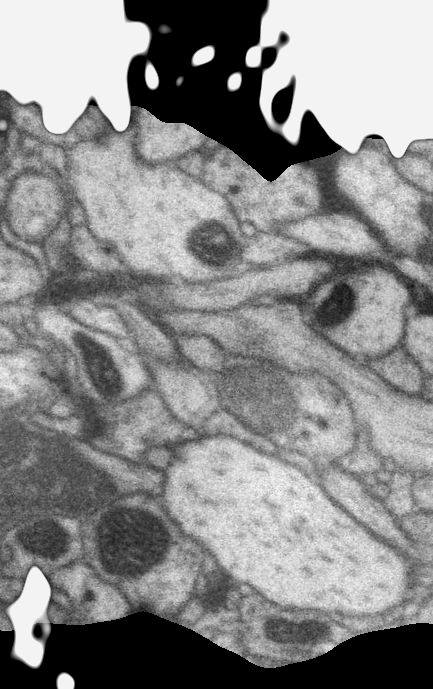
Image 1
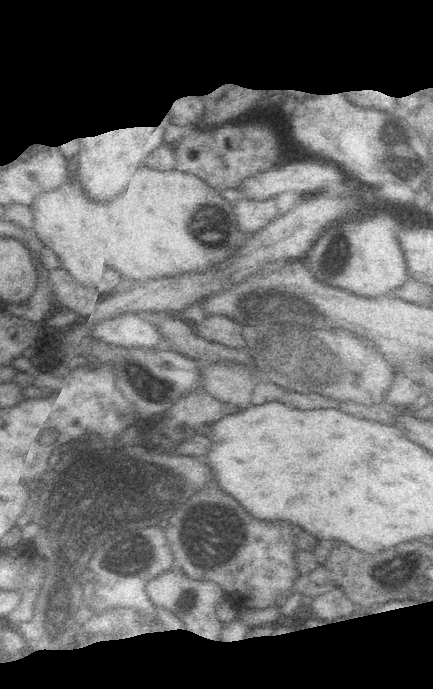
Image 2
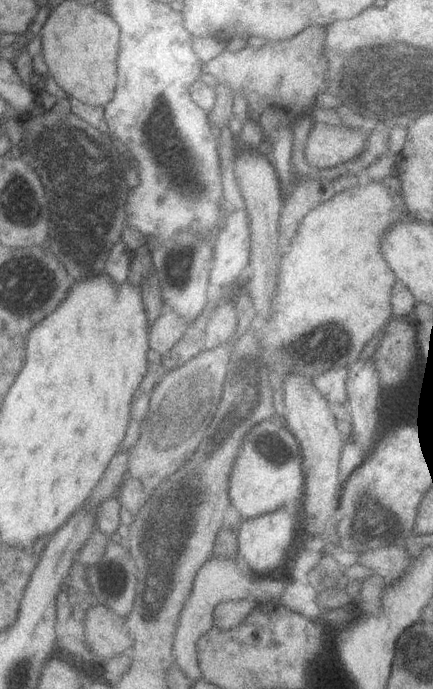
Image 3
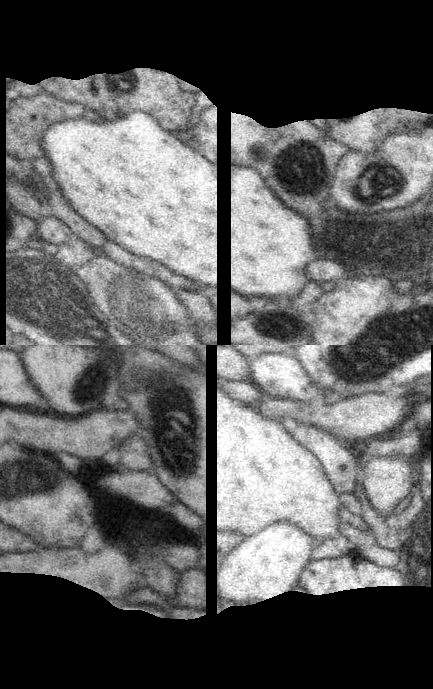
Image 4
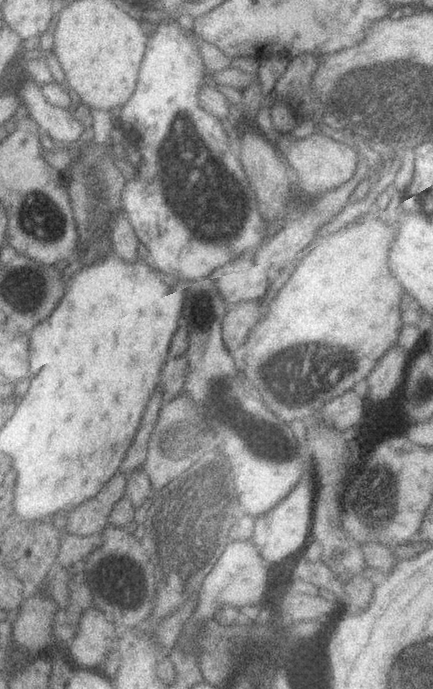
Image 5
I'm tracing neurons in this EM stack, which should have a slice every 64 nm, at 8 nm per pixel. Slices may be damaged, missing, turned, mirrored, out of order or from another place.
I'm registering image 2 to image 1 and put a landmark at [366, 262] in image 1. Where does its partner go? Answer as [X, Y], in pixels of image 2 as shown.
[356, 195]

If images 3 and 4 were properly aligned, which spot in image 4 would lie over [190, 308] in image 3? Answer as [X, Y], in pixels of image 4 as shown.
[255, 336]

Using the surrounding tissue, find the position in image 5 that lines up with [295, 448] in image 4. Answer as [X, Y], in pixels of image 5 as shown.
[322, 252]

